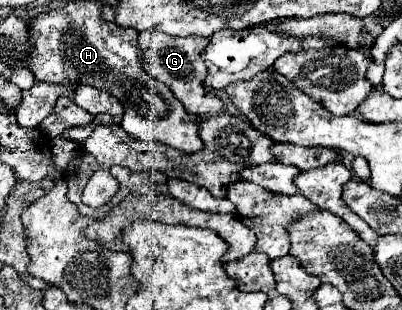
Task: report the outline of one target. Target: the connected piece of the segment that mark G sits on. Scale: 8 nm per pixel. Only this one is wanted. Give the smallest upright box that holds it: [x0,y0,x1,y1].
[137,31,225,117]

